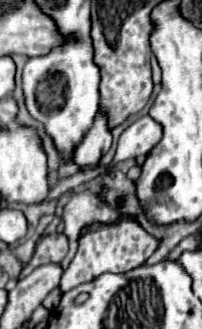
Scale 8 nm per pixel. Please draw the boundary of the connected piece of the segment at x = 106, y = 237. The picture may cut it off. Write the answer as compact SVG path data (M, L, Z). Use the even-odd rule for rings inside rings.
M119 220L115 224L103 226L103 224L95 224L91 226L87 232L83 232L81 240L79 240L79 250L77 256L73 258L73 262L69 264L69 268L63 272L61 276L61 292L67 292L83 282L89 282L105 272L129 272L133 268L139 268L157 248L157 240L153 236L149 236L137 222L131 220Z

